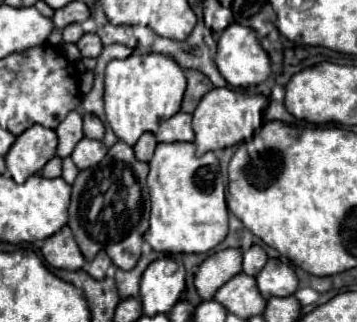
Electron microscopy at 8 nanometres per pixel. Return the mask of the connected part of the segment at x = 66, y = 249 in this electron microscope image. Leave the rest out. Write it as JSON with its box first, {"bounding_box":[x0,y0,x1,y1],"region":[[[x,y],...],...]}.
{"bounding_box":[41,225,85,271],"region":[[[67,225],[61,231],[57,231],[55,235],[51,235],[49,239],[45,239],[41,253],[49,265],[59,267],[59,269],[77,271],[85,263],[81,251],[77,249],[77,243],[73,241],[73,233]]]}

